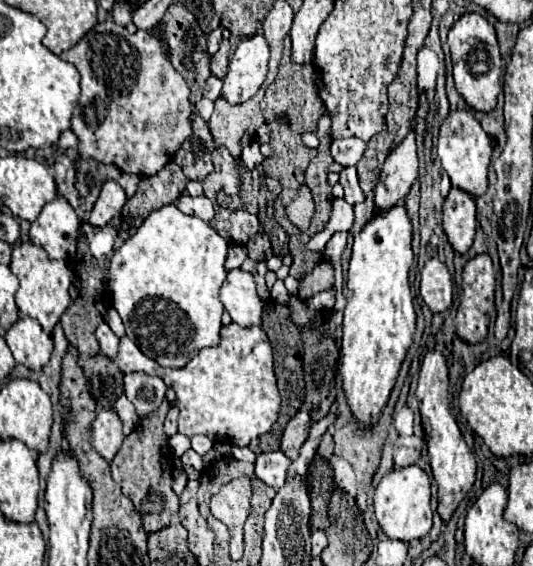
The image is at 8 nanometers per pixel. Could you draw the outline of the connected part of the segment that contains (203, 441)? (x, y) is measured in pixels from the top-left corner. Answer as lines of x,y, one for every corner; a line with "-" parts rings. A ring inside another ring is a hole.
193,436
193,438
191,438
191,444
193,444
191,448
193,448
197,454
201,454
201,456
213,446
213,442
211,442
207,436

